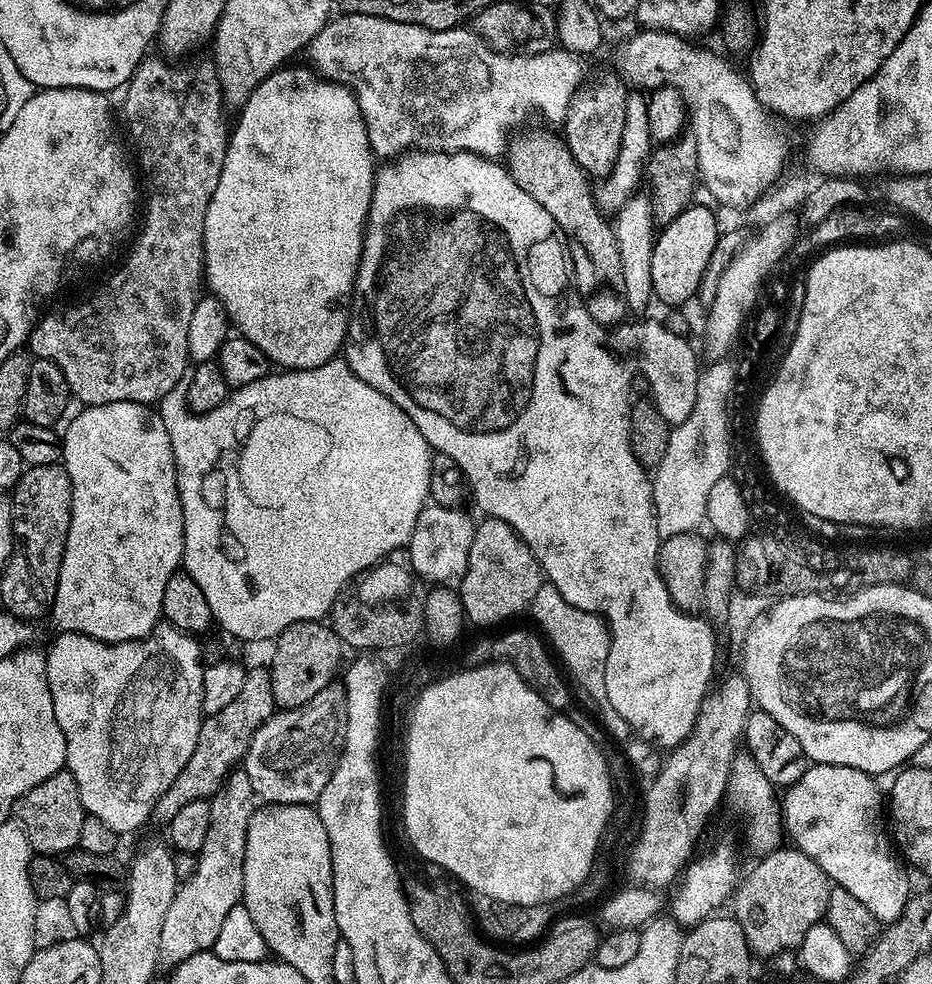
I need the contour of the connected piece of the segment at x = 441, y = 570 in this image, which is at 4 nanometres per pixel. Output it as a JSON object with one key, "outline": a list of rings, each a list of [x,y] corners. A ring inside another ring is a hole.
{"outline":[[[429,503],[418,514],[418,522],[406,545],[407,563],[421,581],[433,580],[436,586],[459,581],[470,558],[470,542],[476,533],[474,520],[460,506]],[[452,580],[452,581],[448,581]]]}

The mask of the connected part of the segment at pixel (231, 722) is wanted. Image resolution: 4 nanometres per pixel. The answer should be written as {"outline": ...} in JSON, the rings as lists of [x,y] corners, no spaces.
{"outline":[[[249,667],[242,678],[242,690],[234,702],[229,702],[218,714],[204,716],[198,730],[198,746],[194,746],[194,754],[190,754],[190,762],[182,766],[182,774],[170,782],[170,790],[158,798],[158,802],[152,808],[150,817],[154,825],[166,826],[186,802],[195,800],[211,801],[217,790],[224,784],[237,765],[243,761],[252,741],[252,735],[260,729],[265,722],[275,716],[278,709],[274,702],[274,686],[272,685],[272,673],[267,667]]]}

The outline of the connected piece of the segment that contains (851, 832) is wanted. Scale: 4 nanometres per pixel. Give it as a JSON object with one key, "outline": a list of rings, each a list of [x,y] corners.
{"outline":[[[812,764],[805,767],[802,778],[798,778],[796,784],[787,785],[785,792],[788,793],[782,796],[782,823],[787,839],[814,858],[835,887],[850,890],[850,894],[854,894],[854,898],[858,898],[858,902],[862,902],[862,906],[874,914],[877,922],[887,926],[902,914],[914,887],[908,881],[909,869],[894,851],[893,841],[886,831],[885,817],[880,817],[880,792],[876,784],[877,781],[867,772],[854,770],[850,766]]]}

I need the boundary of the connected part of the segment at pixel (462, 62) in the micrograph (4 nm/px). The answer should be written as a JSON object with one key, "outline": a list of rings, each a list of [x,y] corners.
{"outline":[[[353,12],[333,15],[309,42],[307,56],[307,63],[323,79],[342,84],[356,95],[373,157],[384,162],[413,150],[473,152],[475,156],[503,157],[510,143],[508,132],[515,133],[515,128],[527,116],[537,112],[550,123],[563,125],[568,107],[585,83],[584,64],[580,61],[581,57],[571,50],[509,56],[507,52],[495,52],[468,26],[430,30],[417,24]]]}

